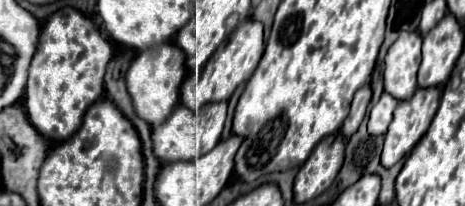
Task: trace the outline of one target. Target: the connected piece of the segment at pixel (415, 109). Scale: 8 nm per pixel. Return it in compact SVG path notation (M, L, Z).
M419 88L411 100L399 102L393 122L385 134L381 164L391 168L405 158L427 132L441 100L439 88Z

